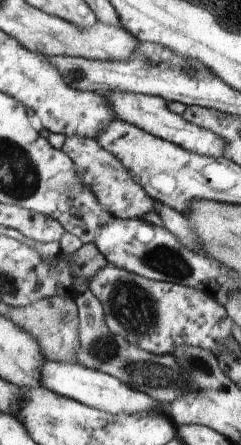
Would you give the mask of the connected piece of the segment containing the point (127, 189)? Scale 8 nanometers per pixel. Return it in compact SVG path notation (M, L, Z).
M69 136L63 144L62 151L69 155L76 166L77 173L88 186L88 190L91 189L96 194L100 204L112 212L114 217L121 220L139 219L154 210L155 201L140 184L137 184L137 181L133 180L124 163L95 139Z

